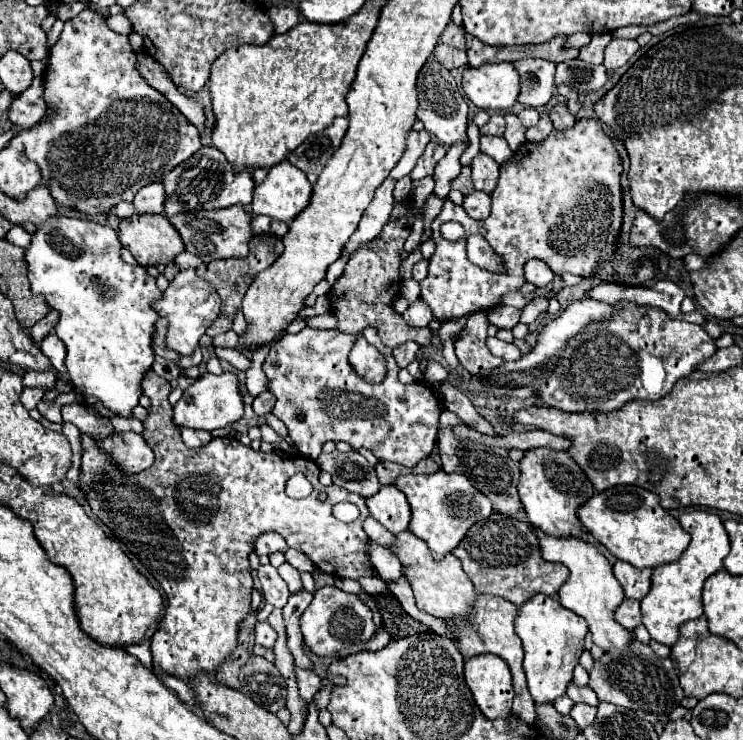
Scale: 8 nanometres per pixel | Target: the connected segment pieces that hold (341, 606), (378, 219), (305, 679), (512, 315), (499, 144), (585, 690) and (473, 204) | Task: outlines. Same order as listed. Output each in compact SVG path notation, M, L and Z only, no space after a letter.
M325 586L315 592L311 604L301 616L301 632L313 654L335 656L343 648L367 642L375 634L375 624L371 620L371 610L355 594L347 594L335 586Z
M387 178L375 192L373 202L369 204L369 208L365 210L357 230L351 234L351 238L345 244L345 252L355 252L359 248L359 244L367 244L371 242L381 228L387 224L391 208L393 208L393 188L395 188L395 180Z
M295 666L295 678L297 678L297 688L299 688L299 696L305 700L307 708L313 700L313 696L317 694L319 690L319 684L321 684L321 678L313 672L313 670L303 670L299 666Z
M495 306L493 310L489 310L487 320L489 320L489 324L491 324L491 326L511 330L513 326L517 326L517 324L519 324L521 313L522 309L508 306Z
M479 136L479 144L481 144L481 152L489 154L497 164L503 164L513 156L505 138L501 136Z
M569 684L567 686L567 696L573 700L573 702L585 702L589 706L597 706L599 700L597 696L593 694L593 690L589 690L589 686L577 686L577 684Z
M473 192L473 194L465 196L463 208L465 208L465 212L467 212L471 218L475 218L475 220L485 220L485 216L491 212L491 198L489 198L487 194Z

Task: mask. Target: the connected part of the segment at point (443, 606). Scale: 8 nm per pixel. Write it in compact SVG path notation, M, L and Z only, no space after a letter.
M405 530L403 534L397 534L395 544L389 546L389 550L399 558L403 576L407 578L407 582L413 588L415 604L419 610L423 610L435 618L447 618L447 616L461 616L473 606L477 594L473 590L473 584L469 582L469 576L461 570L461 564L457 562L457 558L453 554L447 554L441 562L433 560L425 542L421 542L409 530Z

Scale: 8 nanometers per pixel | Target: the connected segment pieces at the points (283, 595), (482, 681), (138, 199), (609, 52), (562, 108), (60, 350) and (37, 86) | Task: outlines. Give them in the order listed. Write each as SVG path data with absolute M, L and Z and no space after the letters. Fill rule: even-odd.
M271 564L261 566L259 580L261 580L261 590L263 590L265 600L269 604L273 604L275 608L283 608L287 604L290 592L287 590L287 584L283 582L283 578L277 574L277 568L273 568Z
M493 654L467 658L465 682L477 706L487 718L495 720L511 714L515 692L513 692L511 670L503 662L503 658L497 658Z
M151 182L135 194L135 210L139 214L161 214L165 204L165 188L163 182Z
M613 38L613 40L607 44L607 48L605 48L603 66L605 66L607 70L621 68L635 52L637 52L637 42L635 42L635 40Z
M565 102L553 106L553 109L549 113L549 117L551 122L553 122L554 128L557 130L571 128L576 122L575 116L569 113Z
M49 334L43 342L41 342L41 352L49 358L49 362L53 364L55 372L63 378L67 372L65 372L65 346L63 342L57 338L57 334Z
M35 78L31 88L27 88L23 94L13 98L9 108L9 120L19 128L35 126L43 114L45 114L45 98L43 98L43 80Z

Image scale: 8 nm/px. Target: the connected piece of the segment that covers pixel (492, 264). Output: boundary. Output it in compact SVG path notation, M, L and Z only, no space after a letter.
M479 234L467 238L467 258L485 270L493 270L493 272L503 270L501 258L493 252L486 239Z

